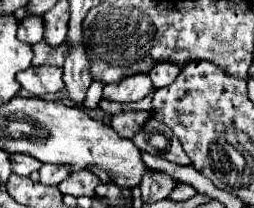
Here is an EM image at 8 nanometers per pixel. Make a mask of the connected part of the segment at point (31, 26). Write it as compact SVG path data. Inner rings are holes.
M27 16L21 24L19 24L19 30L17 30L17 36L19 40L23 40L25 44L37 44L43 40L43 18L39 16Z

